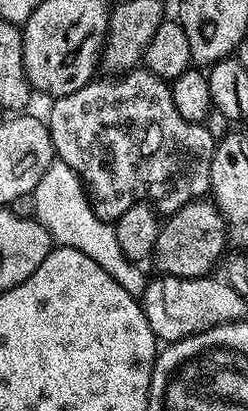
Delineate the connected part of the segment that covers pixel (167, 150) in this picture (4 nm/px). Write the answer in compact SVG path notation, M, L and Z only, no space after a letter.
M144 67L133 69L130 73L118 76L116 80L105 80L109 81L94 79L88 85L79 87L79 91L71 91L71 95L56 98L50 104L53 106L49 109L49 117L47 116L49 134L51 135L56 160L67 163L67 167L71 167L71 171L75 171L75 175L80 180L84 179L85 173L89 173L89 181L93 181L93 177L97 177L97 181L105 181L105 185L89 185L85 188L89 195L89 203L98 219L114 223L120 219L120 216L128 208L141 202L148 203L158 214L168 215L179 211L187 203L202 200L209 193L209 180L211 179L211 159L213 158L213 146L215 144L211 131L207 131L204 124L196 125L187 119L183 119L183 115L179 115L178 109L175 108L175 99L171 99L170 82L160 81L155 74L150 73Z

